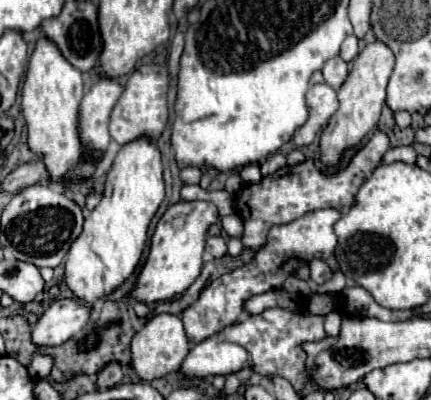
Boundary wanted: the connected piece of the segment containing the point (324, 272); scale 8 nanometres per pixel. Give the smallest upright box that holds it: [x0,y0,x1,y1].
[310,259,330,285]

